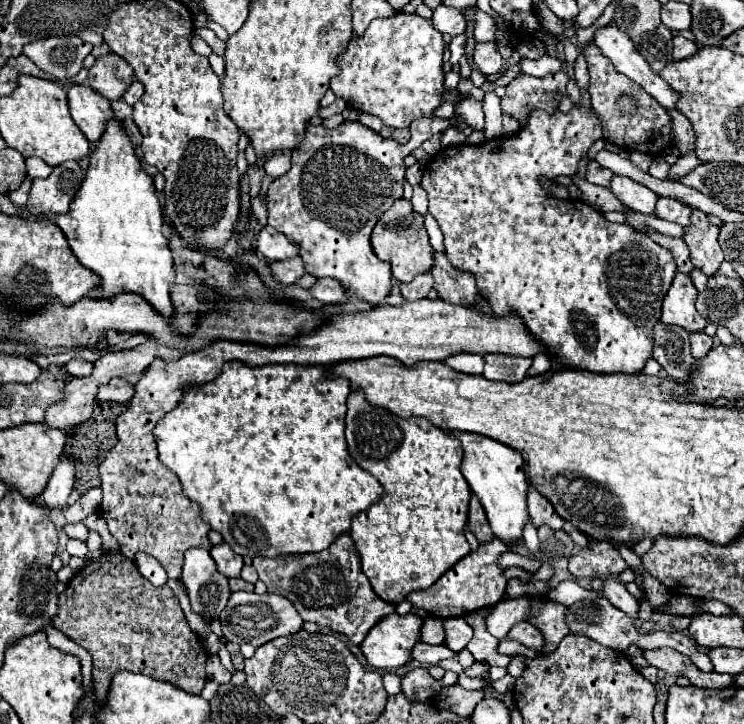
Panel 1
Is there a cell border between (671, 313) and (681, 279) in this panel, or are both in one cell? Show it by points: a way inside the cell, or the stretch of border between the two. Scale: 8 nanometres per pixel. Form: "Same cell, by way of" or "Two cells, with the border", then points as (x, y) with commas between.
Same cell, by way of (665, 311)

